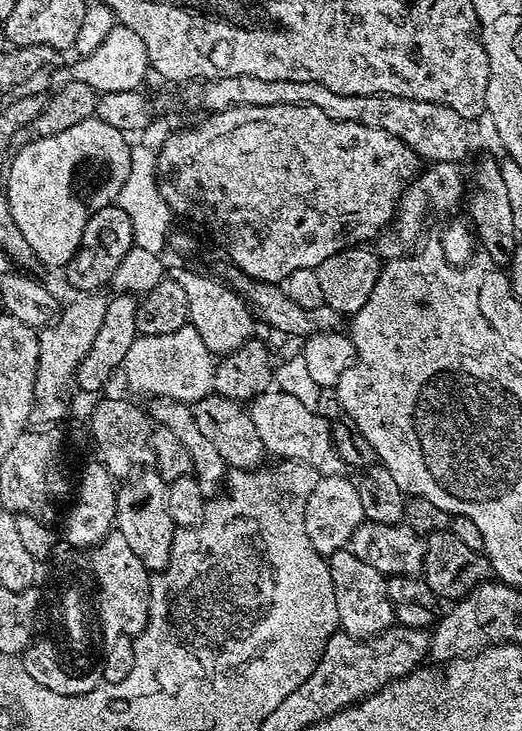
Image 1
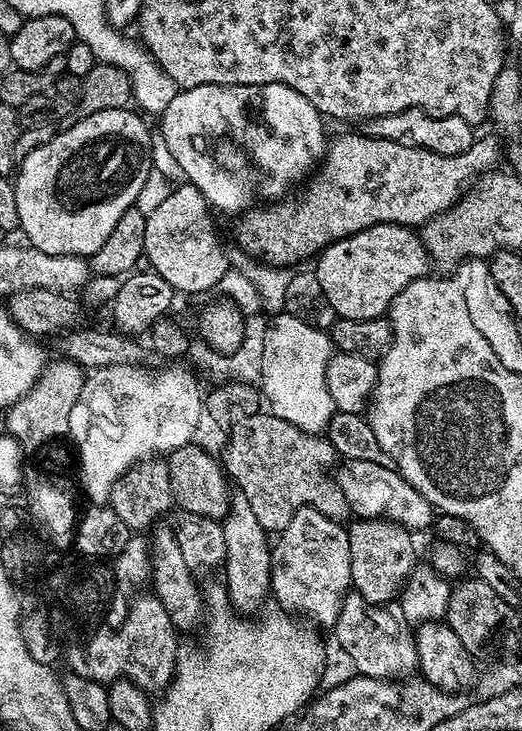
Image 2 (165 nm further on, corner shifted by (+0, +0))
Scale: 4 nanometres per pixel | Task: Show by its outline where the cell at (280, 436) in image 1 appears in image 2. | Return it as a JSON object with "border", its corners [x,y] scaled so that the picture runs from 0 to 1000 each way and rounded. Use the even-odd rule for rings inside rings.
{"border":[[[670,629],[657,636],[653,646],[642,647],[644,661],[649,662],[655,676],[663,681],[672,705],[701,711],[724,711],[736,707],[753,717],[768,717],[772,722],[799,725],[797,722],[826,724],[831,717],[831,696],[828,689],[778,654],[770,654],[757,639],[734,640],[724,632],[699,629]]]}

